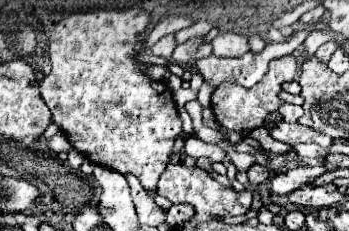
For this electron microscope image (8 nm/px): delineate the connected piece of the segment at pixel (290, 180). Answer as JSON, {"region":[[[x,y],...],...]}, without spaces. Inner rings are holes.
{"region":[[[324,165],[318,167],[296,167],[290,169],[286,173],[280,173],[276,177],[271,178],[271,192],[276,195],[286,195],[292,193],[296,189],[302,189],[306,185],[310,185],[316,177],[320,177],[322,173],[328,173],[328,169]]]}

